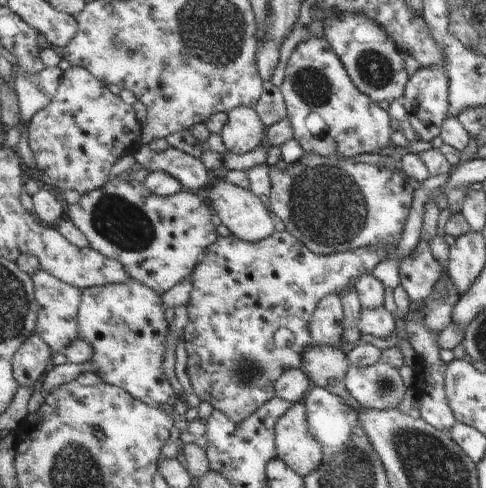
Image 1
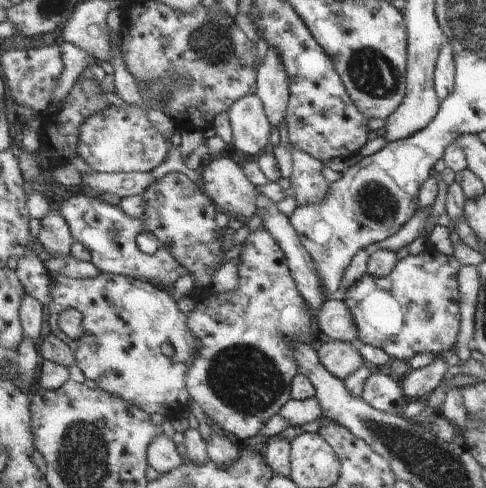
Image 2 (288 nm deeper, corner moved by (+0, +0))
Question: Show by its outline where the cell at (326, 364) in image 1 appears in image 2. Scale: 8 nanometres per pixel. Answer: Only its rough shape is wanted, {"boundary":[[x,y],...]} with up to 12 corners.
{"boundary":[[317,344],[323,366],[345,382],[365,364],[357,346]]}

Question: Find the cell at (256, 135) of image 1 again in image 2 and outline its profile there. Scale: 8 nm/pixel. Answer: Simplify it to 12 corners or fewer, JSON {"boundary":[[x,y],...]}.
{"boundary":[[259,94],[229,118],[233,146],[247,156],[271,148],[271,120]]}

